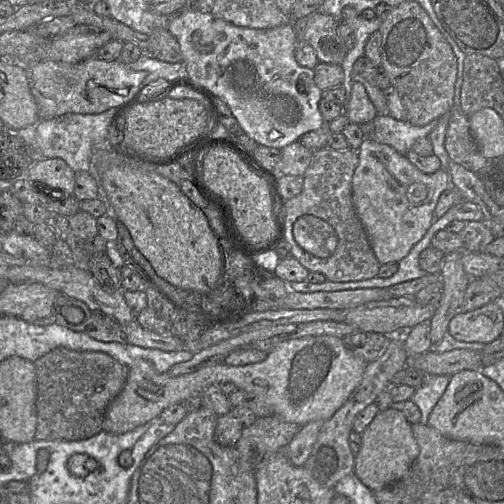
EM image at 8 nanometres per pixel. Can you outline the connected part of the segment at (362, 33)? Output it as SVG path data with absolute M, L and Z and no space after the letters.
M360 15L352 20L347 20L346 23L355 34L355 44L353 48L345 56L341 66L344 72L344 80L342 87L346 91L346 103L348 102L351 94L351 88L353 85L352 80L352 68L358 58L364 56L364 48L368 38L376 31L379 31L381 26L381 20L377 17L371 20L367 20Z

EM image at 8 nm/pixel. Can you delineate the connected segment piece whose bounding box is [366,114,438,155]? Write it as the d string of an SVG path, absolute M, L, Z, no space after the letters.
M376 114L375 119L373 120L372 135L368 136L366 138L371 138L375 142L389 145L392 148L394 148L398 153L400 153L402 155L406 155L406 153L409 150L412 150L412 146L415 143L415 141L418 140L419 138L422 138L422 137L429 137L431 131L437 126L437 124L438 124L438 119L431 121L430 123L428 123L425 126L414 126L414 125L411 125L407 121L399 121L399 120L396 120L393 117L389 116L389 115Z

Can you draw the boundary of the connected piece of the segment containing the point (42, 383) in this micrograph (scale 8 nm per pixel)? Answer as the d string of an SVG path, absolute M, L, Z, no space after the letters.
M58 347L33 362L37 381L35 441L80 441L103 431L105 411L120 393L129 367L108 354Z

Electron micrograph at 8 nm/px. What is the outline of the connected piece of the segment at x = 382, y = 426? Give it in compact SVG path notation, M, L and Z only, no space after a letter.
M388 408L374 417L361 433L361 447L354 456L354 473L372 491L377 491L401 479L419 454L419 445L402 411Z

